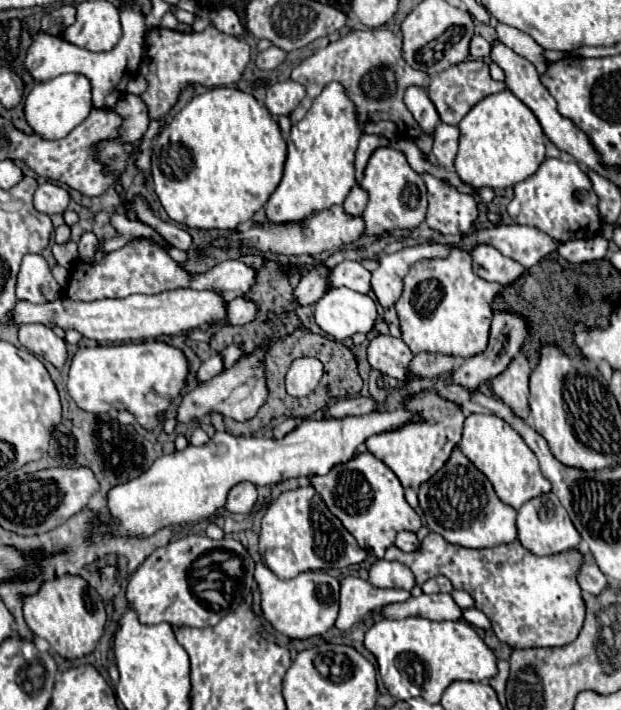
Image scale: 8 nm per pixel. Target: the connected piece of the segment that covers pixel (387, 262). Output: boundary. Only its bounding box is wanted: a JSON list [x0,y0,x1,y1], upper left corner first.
[371,244,451,310]

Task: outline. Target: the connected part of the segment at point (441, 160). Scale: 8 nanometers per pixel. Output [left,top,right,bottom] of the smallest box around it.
[433,122,459,170]

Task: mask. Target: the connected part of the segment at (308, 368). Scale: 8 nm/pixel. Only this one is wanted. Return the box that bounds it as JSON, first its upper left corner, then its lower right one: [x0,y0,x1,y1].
[287,358,323,398]

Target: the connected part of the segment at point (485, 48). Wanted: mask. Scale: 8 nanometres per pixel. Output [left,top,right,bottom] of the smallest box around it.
[469,36,491,58]

